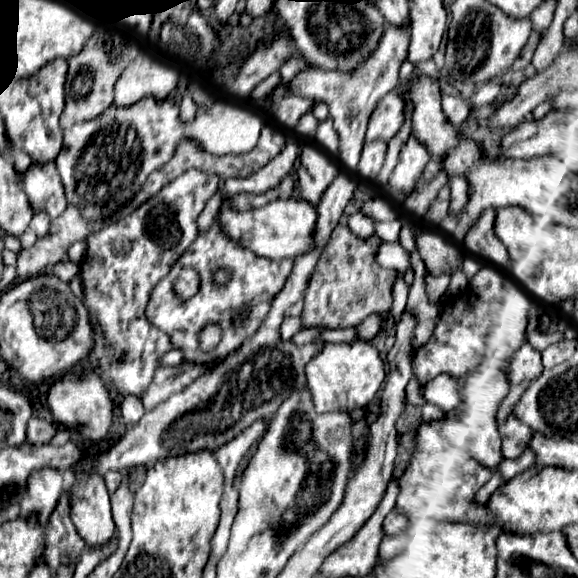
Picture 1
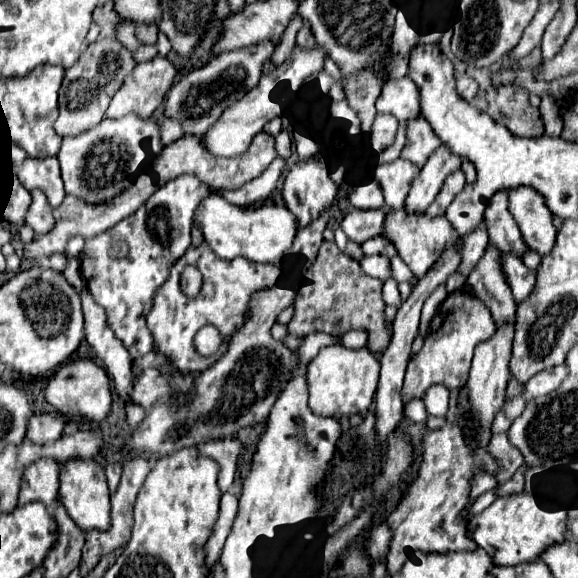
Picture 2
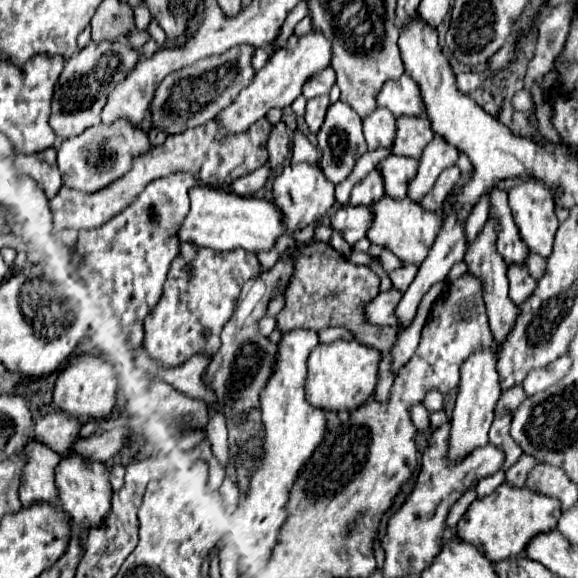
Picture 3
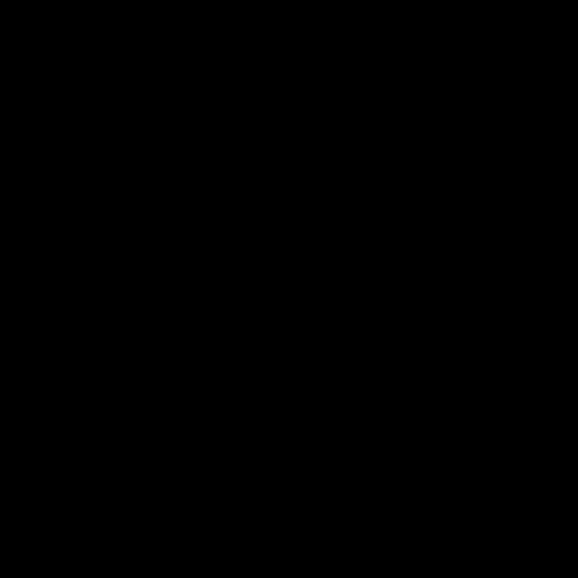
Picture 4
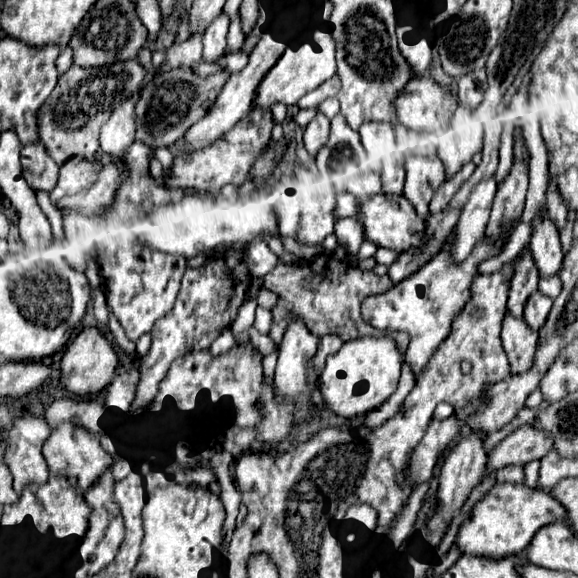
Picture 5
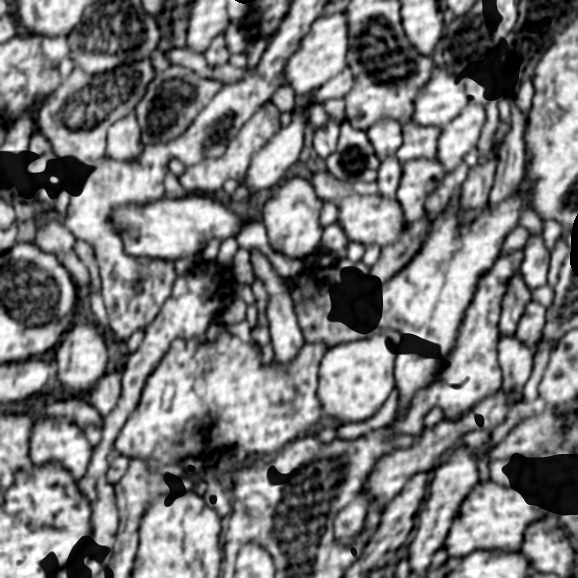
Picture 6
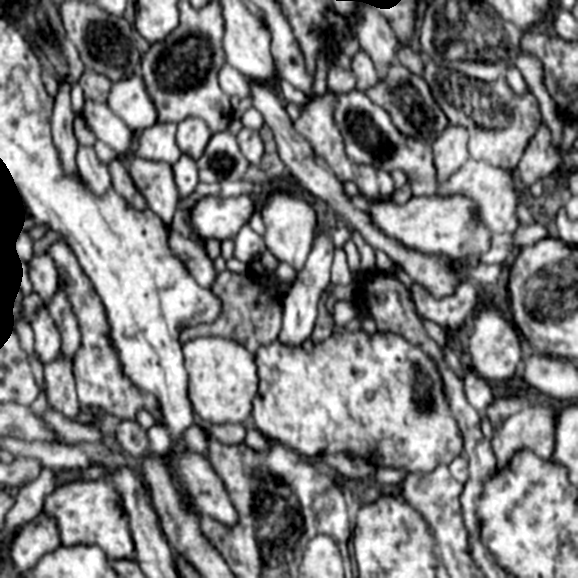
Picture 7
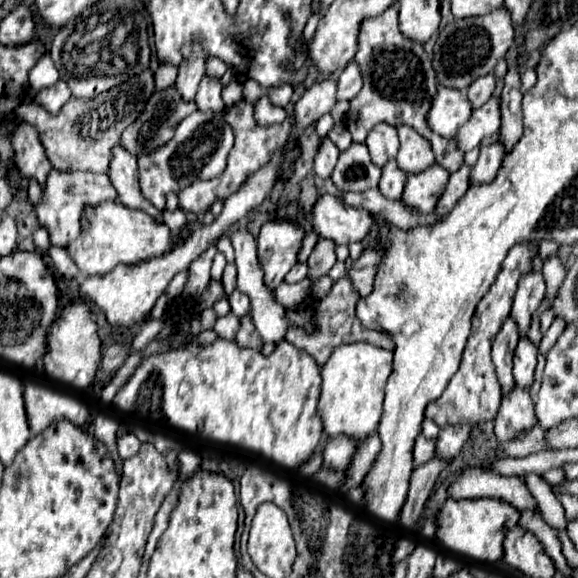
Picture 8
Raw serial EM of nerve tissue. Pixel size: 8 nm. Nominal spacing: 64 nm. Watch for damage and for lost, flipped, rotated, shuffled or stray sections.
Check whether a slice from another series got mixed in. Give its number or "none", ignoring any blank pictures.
none

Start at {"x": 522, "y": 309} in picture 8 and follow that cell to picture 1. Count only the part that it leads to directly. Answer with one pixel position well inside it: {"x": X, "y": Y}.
{"x": 514, "y": 225}

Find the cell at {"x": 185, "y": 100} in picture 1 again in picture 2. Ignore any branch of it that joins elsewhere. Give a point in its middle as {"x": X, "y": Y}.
{"x": 171, "y": 130}

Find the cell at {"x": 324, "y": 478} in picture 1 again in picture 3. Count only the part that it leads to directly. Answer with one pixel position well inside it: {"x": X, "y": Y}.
{"x": 293, "y": 428}

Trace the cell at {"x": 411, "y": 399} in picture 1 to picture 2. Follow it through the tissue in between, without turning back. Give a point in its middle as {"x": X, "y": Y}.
{"x": 418, "y": 414}

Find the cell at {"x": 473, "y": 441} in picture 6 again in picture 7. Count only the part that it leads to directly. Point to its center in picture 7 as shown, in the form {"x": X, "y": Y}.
{"x": 70, "y": 432}

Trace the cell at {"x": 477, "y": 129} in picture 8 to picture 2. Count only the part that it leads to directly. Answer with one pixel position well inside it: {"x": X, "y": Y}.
{"x": 427, "y": 187}

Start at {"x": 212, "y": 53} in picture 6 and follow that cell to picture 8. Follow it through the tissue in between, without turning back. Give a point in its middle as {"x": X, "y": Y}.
{"x": 209, "y": 98}

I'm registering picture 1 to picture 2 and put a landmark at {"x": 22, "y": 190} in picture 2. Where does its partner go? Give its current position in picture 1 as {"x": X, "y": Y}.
{"x": 22, "y": 194}

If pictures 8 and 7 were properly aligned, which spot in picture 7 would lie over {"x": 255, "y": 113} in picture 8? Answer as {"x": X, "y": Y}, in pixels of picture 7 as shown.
{"x": 318, "y": 104}

